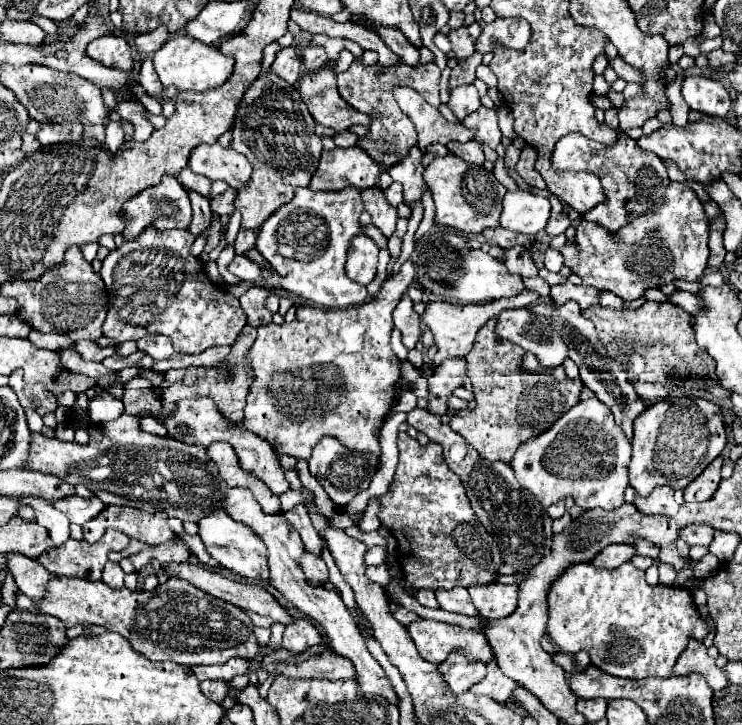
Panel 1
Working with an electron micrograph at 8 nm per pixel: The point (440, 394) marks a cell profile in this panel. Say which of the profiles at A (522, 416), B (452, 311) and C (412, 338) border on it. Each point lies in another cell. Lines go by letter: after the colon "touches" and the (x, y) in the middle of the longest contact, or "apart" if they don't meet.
A: touches (466, 365)
B: touches (446, 358)
C: apart

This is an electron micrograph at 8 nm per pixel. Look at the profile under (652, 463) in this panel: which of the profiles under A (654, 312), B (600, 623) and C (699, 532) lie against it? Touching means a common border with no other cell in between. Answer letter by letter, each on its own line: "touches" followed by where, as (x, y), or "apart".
A: touches (666, 398)
B: apart
C: apart

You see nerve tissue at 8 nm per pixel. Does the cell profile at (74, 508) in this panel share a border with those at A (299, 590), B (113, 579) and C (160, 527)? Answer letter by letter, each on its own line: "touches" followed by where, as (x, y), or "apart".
A: touches (99, 498)
B: apart
C: touches (93, 517)

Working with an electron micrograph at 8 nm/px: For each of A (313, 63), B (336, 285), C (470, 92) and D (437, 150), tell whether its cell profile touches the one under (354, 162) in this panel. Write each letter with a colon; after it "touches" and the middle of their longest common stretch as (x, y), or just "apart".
A: apart
B: touches (334, 190)
C: apart
D: apart

